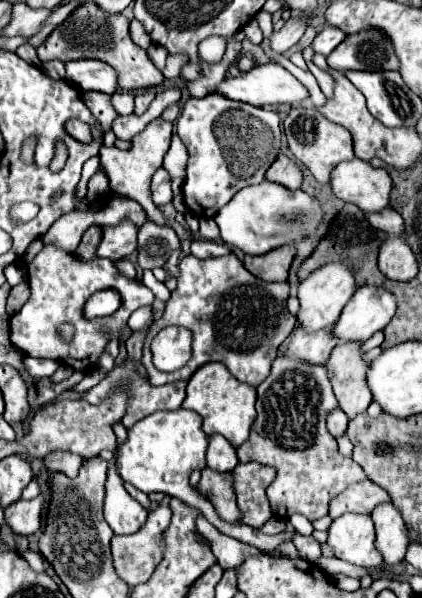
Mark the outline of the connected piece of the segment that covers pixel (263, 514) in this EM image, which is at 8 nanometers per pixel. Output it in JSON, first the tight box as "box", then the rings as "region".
{"box":[234,462,274,528],"region":[[[246,462],[234,468],[234,492],[238,496],[244,524],[262,528],[272,518],[266,488],[274,480],[274,474],[274,468],[258,462]]]}

